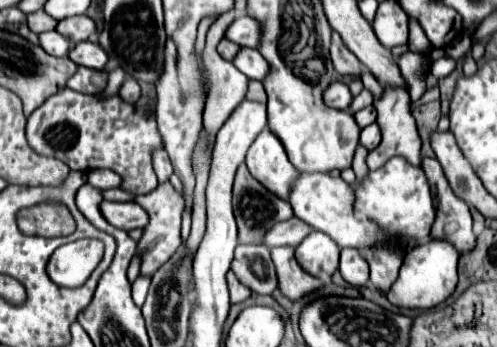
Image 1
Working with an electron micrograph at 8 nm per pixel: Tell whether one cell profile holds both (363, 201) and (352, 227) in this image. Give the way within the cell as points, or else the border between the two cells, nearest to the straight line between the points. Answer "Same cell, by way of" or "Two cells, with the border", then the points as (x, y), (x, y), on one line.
Two cells, with the border (352, 185), (354, 214), (359, 219), (376, 225), (379, 228), (379, 233), (381, 233), (379, 242), (373, 243), (372, 247), (365, 248), (362, 252)

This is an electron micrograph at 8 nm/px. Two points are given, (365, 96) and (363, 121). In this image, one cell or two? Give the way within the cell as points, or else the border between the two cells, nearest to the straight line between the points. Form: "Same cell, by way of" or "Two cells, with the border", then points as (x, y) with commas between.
Two cells, with the border (354, 115), (358, 110), (361, 110), (362, 108), (365, 108), (369, 105), (373, 105)

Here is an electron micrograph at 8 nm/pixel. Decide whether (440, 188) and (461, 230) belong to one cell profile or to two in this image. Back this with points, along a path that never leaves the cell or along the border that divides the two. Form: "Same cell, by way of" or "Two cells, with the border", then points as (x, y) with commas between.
Same cell, by way of (467, 225)

